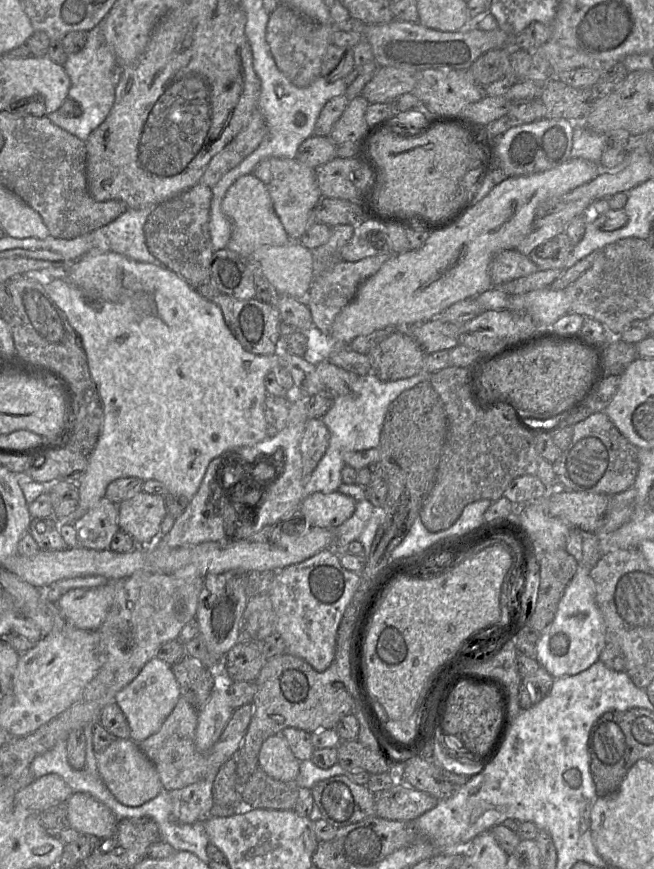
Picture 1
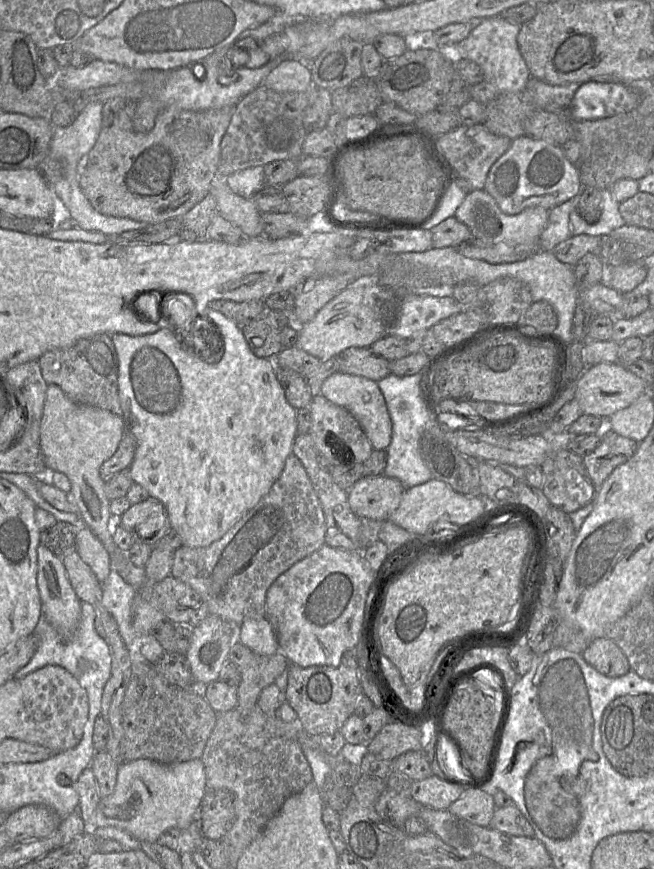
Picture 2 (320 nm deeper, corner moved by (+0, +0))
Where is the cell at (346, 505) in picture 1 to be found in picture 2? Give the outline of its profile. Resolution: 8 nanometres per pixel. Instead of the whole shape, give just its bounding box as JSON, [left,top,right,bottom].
[347,474,404,520]

